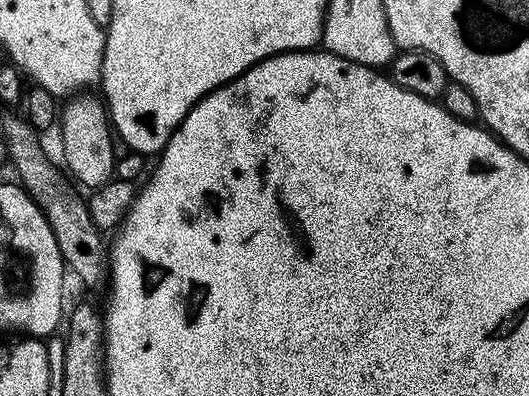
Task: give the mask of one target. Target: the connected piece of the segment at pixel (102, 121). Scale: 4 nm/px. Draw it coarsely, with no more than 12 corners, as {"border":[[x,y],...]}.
{"border":[[98,95],[58,117],[64,165],[94,190],[116,175],[113,125]]}

